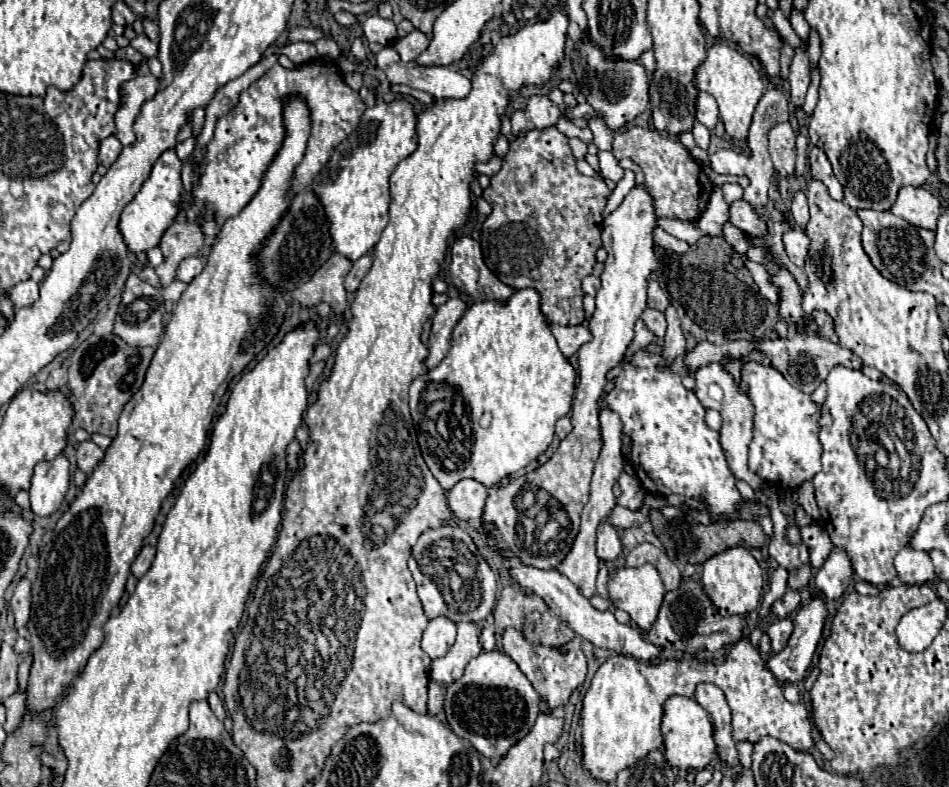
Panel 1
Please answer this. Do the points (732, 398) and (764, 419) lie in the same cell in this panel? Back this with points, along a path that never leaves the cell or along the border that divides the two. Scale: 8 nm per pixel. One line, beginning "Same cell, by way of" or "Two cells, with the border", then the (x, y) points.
Two cells, with the border (740, 385), (742, 391), (749, 396), (749, 400), (751, 400), (754, 408), (753, 437), (748, 449), (748, 467), (751, 472), (760, 476), (764, 483)

